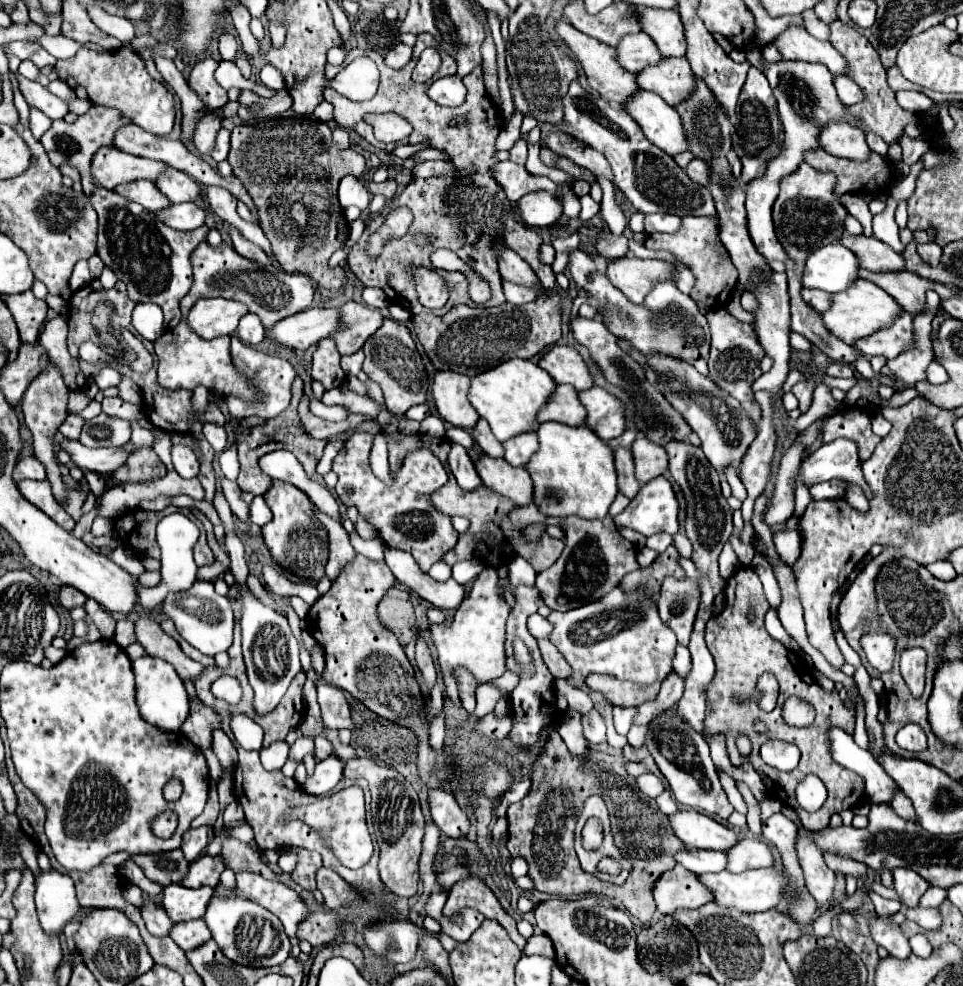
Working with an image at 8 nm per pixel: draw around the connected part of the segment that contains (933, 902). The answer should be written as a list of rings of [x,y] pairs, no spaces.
[[[932,885],[932,887],[928,887],[928,891],[922,895],[918,907],[924,907],[924,909],[926,909],[926,907],[938,907],[944,899],[946,899],[946,891]]]

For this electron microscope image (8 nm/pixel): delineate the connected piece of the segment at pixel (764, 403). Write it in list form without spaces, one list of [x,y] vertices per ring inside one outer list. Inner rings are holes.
[[[758,391],[754,393],[754,397],[762,407],[762,423],[760,423],[760,431],[754,443],[748,447],[742,459],[742,467],[738,467],[738,475],[748,491],[748,497],[742,503],[744,523],[752,521],[754,501],[766,489],[766,483],[770,479],[770,463],[776,451],[776,435],[770,421],[770,395],[766,391]]]

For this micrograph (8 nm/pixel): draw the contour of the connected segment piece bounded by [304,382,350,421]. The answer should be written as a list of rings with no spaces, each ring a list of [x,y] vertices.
[[[304,382],[304,392],[309,397],[309,409],[316,417],[326,419],[326,421],[346,421],[348,419],[348,411],[346,407],[338,407],[338,405],[324,405],[322,401],[314,399],[311,382]]]

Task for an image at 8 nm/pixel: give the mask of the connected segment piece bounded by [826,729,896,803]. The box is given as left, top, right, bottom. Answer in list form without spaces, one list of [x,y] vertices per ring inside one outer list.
[[[830,729],[826,735],[830,741],[832,759],[840,767],[852,769],[854,773],[858,773],[864,779],[864,783],[866,783],[864,793],[870,799],[870,803],[888,803],[892,797],[892,791],[896,789],[896,783],[880,767],[880,763],[874,759],[874,755],[870,751],[858,747],[854,743],[852,735],[848,735],[842,729]]]

